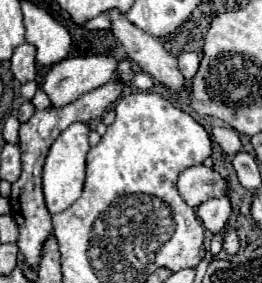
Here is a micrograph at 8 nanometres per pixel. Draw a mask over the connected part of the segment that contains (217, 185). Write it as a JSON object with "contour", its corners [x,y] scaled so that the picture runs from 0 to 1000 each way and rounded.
{"contour":[[[740,587],[710,594],[687,615],[672,664],[679,664],[695,707],[733,735],[756,735],[771,714],[786,714],[802,700],[840,700],[863,686],[863,643],[832,608],[740,601]]]}

